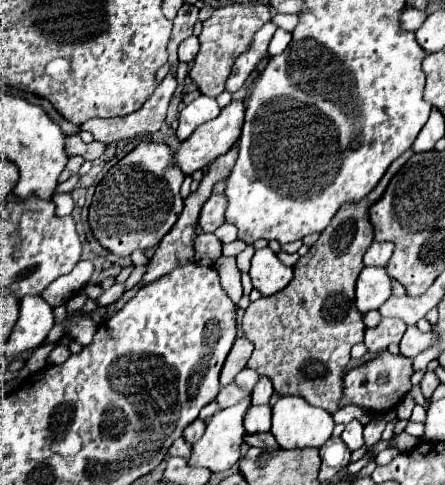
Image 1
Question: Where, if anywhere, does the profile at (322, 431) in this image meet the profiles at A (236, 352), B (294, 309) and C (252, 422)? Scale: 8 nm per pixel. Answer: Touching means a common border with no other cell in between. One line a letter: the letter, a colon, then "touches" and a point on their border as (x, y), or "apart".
A: apart
B: touches (308, 402)
C: touches (271, 419)

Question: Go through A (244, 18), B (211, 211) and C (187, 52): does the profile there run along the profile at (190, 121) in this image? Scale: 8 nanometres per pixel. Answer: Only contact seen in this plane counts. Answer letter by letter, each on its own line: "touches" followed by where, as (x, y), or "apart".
A: touches (207, 95)
B: apart
C: apart

